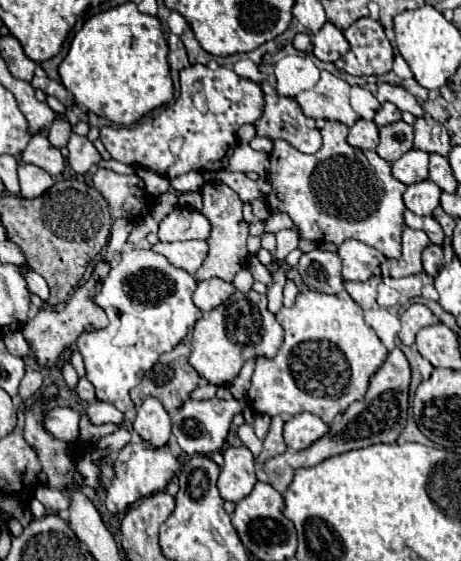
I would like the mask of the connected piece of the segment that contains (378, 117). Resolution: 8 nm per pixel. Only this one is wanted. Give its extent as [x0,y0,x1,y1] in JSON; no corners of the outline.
[375,103,401,125]

